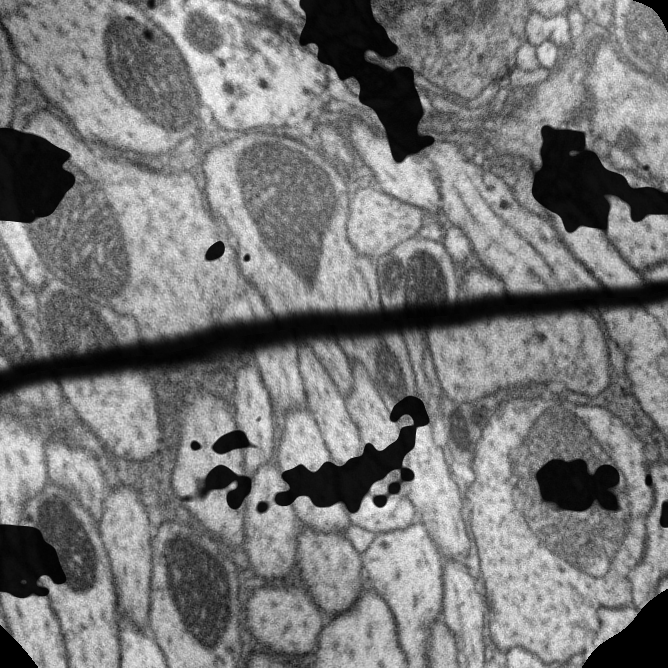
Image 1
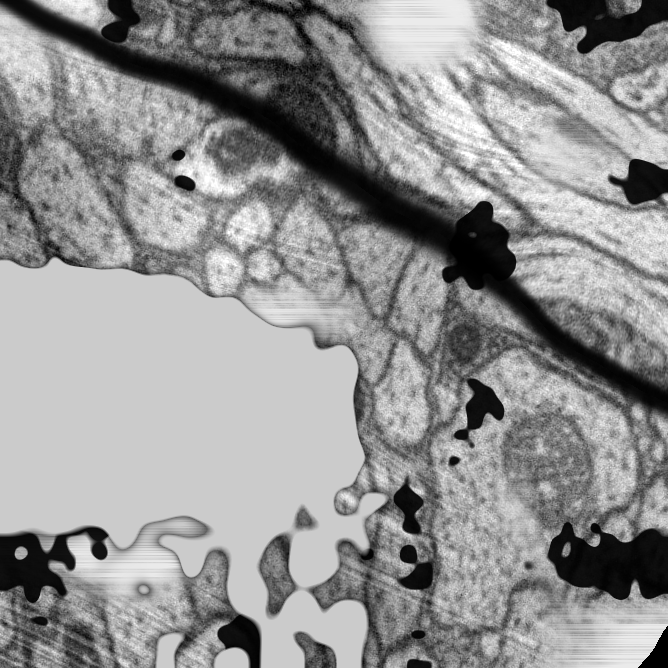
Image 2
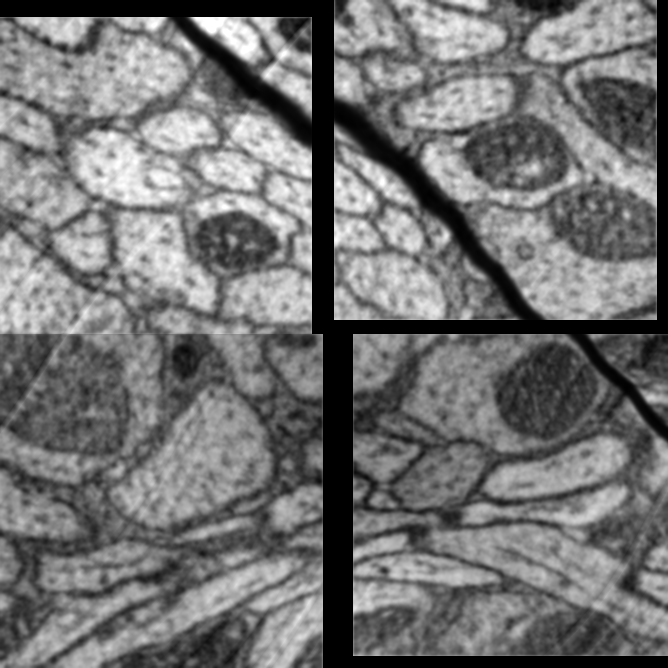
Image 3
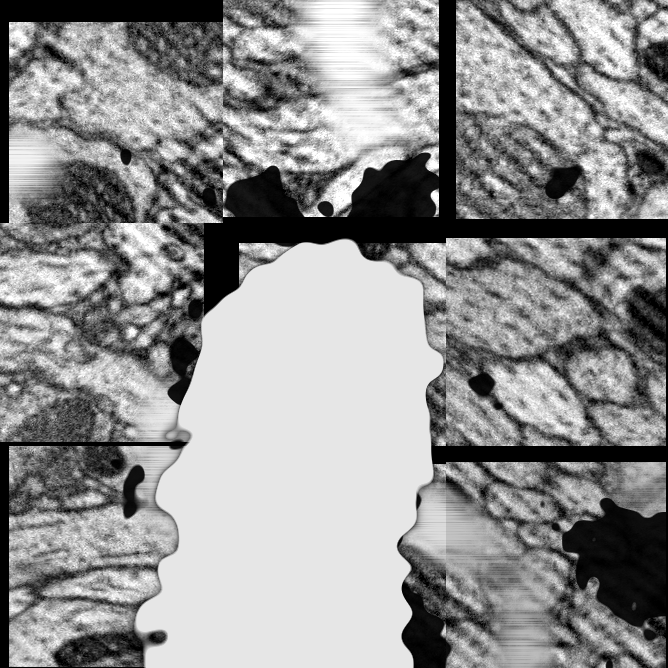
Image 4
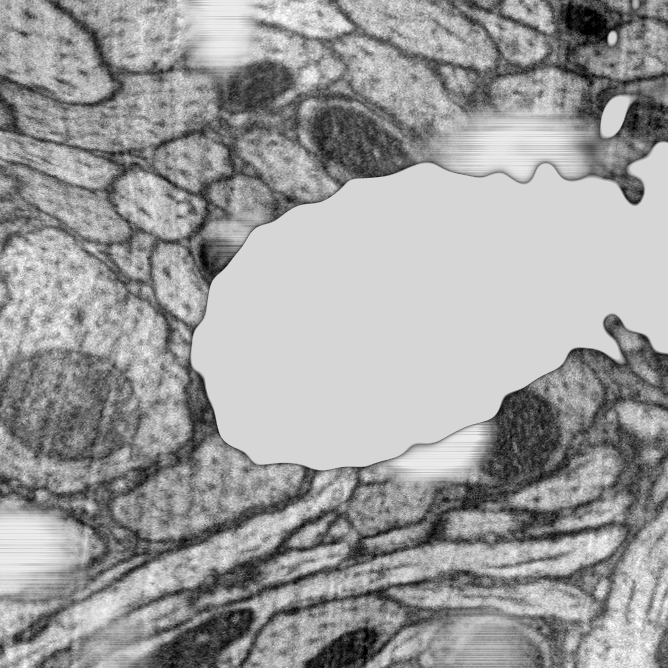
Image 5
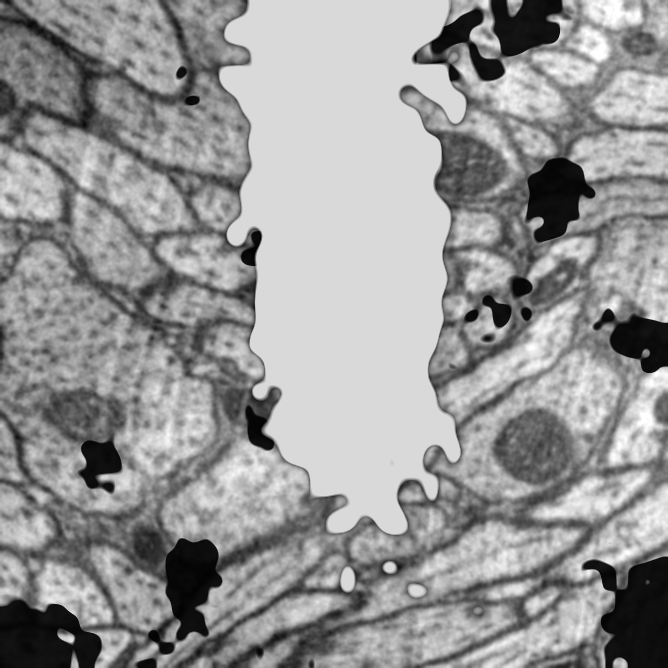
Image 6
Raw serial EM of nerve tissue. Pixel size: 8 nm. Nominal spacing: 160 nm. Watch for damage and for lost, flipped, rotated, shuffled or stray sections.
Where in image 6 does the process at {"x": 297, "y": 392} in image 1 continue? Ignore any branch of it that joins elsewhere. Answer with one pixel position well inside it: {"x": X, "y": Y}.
{"x": 454, "y": 308}

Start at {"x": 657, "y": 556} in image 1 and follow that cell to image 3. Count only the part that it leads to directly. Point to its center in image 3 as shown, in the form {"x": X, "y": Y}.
{"x": 20, "y": 509}

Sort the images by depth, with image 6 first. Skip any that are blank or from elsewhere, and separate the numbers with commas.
6, 2, 5, 3, 4, 1

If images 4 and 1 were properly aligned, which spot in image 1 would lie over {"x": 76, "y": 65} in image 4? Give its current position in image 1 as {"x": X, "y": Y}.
{"x": 179, "y": 287}

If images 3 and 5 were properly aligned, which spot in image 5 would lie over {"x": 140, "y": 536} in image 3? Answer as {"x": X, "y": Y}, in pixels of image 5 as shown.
{"x": 126, "y": 542}

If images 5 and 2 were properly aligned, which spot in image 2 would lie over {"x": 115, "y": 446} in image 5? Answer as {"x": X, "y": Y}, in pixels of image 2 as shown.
{"x": 562, "y": 421}

